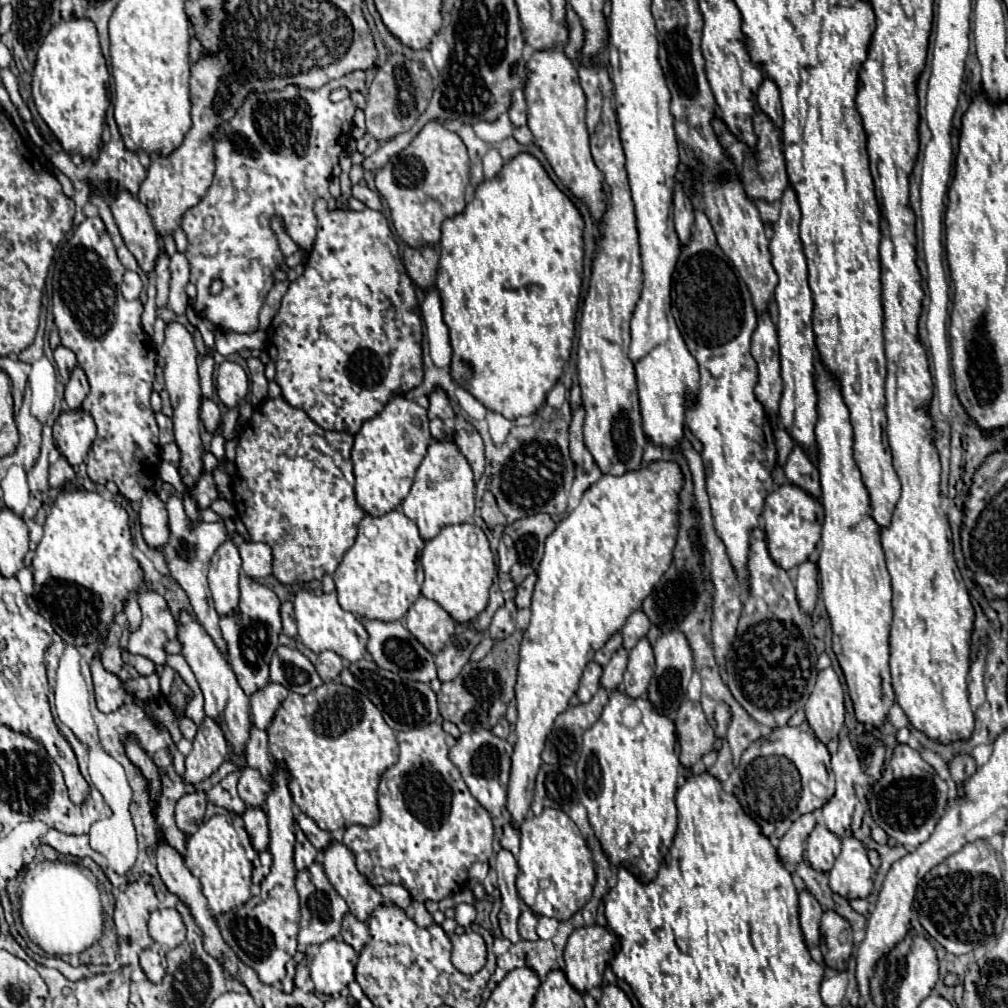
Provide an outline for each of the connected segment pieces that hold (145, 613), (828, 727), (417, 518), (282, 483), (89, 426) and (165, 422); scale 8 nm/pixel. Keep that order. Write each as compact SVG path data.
M144 589L138 593L138 603L142 609L142 623L128 639L128 651L134 655L144 655L154 665L166 665L164 643L176 639L178 623L170 613L168 603L156 591Z
M832 667L818 673L818 681L804 705L804 713L808 725L822 743L838 737L844 725L844 689Z
M430 443L426 457L422 459L410 495L402 503L402 511L412 519L424 541L438 535L446 525L458 525L472 521L474 515L474 475L466 457L454 443Z
M282 397L262 401L262 405L254 409L254 417L244 425L244 429L240 433L240 441L238 441L238 447L236 447L236 477L234 477L236 501L234 501L234 505L240 513L240 519L244 523L244 527L250 533L250 539L270 545L270 549L272 549L272 575L282 585L306 585L306 583L312 583L312 581L320 581L326 573L332 575L336 571L336 567L340 565L344 553L354 545L354 539L356 539L356 533L358 533L358 523L362 521L364 511L360 509L360 505L354 499L354 475L352 475L352 461L350 461L352 443L354 443L354 437L350 433L338 433L338 431L322 429L302 409L290 407Z
M82 409L66 411L54 423L56 447L72 467L86 461L94 435L96 435L94 419Z
M162 412L155 413L155 419L160 430L160 445L164 446L166 444L174 442L174 430L172 419L164 415Z

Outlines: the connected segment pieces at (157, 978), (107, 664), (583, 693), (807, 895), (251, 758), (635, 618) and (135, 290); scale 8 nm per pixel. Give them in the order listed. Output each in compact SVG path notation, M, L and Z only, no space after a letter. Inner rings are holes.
M144 949L140 955L140 967L144 969L146 977L152 983L160 983L164 973L166 973L166 961L162 957L162 953L154 951L154 949Z
M114 623L110 627L110 633L106 637L106 647L104 651L100 653L100 663L104 665L106 671L110 673L120 673L122 669L122 659L120 659L120 635L122 635L122 629Z
M590 661L584 669L584 675L580 679L580 687L578 687L578 693L576 693L580 703L588 703L592 699L592 695L600 687L600 677L602 677L602 667L598 663Z
M800 891L800 929L808 947L820 945L822 907L810 891Z
M254 725L250 731L250 741L246 745L246 761L248 761L248 767L254 767L256 771L260 771L262 779L272 783L274 761L268 755L268 735L266 731L260 731Z
M634 611L634 613L628 617L624 629L620 631L622 637L624 637L624 649L630 651L642 637L646 637L648 629L650 629L648 617L646 617L642 611Z
M126 271L124 273L124 281L122 281L122 295L132 301L132 299L138 299L140 291L142 291L140 277L134 271Z

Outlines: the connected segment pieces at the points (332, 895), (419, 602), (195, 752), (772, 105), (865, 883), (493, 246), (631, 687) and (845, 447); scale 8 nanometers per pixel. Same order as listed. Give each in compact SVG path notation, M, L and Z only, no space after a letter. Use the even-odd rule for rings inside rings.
M318 861L310 869L300 871L296 875L296 889L300 895L300 909L302 909L298 943L310 947L310 945L322 945L328 939L340 939L340 923L342 923L342 915L348 913L348 905L334 891L334 887L326 879L326 873L322 871L322 865Z
M420 595L406 615L408 631L430 651L438 653L454 635L454 619L436 603Z
M206 717L204 723L198 727L198 733L192 745L194 747L186 757L184 779L186 783L196 785L208 779L214 771L218 771L218 767L224 763L224 757L228 753L228 743L218 723Z
M764 79L762 87L758 89L758 107L762 113L766 113L770 117L770 121L774 123L776 129L782 129L782 107L780 107L780 95L778 95L778 87L774 85L774 81Z
M856 837L842 839L842 853L830 871L830 889L846 899L868 899L872 887L866 847Z
M520 153L514 159L510 159L502 171L492 181L484 181L472 199L472 203L466 205L464 213L454 215L452 219L446 219L442 223L442 241L440 241L440 267L436 277L436 289L442 299L442 313L444 323L450 331L450 345L452 345L452 363L450 363L450 375L452 379L462 385L470 395L474 395L486 409L500 413L502 417L514 421L522 415L536 413L544 401L546 393L558 383L562 377L564 363L570 357L572 339L574 339L574 313L580 299L580 287L582 287L582 271L584 271L584 221L574 203L552 183L544 167L536 157L530 153Z
M642 639L632 651L624 673L624 691L630 697L642 697L654 675L654 653L646 639Z
M816 361L816 391L818 391L818 425L816 425L816 441L818 441L818 471L820 471L820 485L822 485L822 505L824 505L824 527L822 527L822 553L818 561L820 571L820 585L822 597L826 603L826 611L832 623L832 649L836 659L842 667L848 695L854 703L856 719L864 725L870 733L878 729L888 717L888 703L884 703L882 683L884 677L890 673L888 657L890 657L890 623L892 623L892 589L890 589L890 575L884 563L884 553L880 547L880 535L874 519L870 517L870 499L868 491L862 483L860 469L852 457L852 425L848 409L840 397L838 383L832 375L826 373L820 361Z

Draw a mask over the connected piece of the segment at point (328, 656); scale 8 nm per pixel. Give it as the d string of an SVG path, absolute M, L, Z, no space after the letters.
M324 651L318 655L316 661L316 671L324 681L332 681L340 675L342 671L342 659L334 651Z

